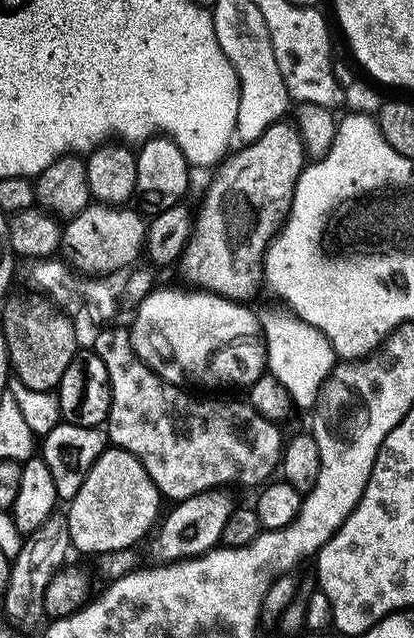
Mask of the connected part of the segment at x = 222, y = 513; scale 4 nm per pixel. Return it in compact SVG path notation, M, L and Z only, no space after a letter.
M226 490L201 492L187 500L177 501L177 503L171 507L174 509L172 509L170 513L167 511L157 525L156 533L158 532L158 537L154 540L154 552L159 556L157 559L162 562L191 560L193 556L203 556L205 552L209 552L211 548L219 547L222 535L224 534L224 526L228 522L228 514L232 514L232 510L236 506L236 500L233 500L228 493L229 491Z

